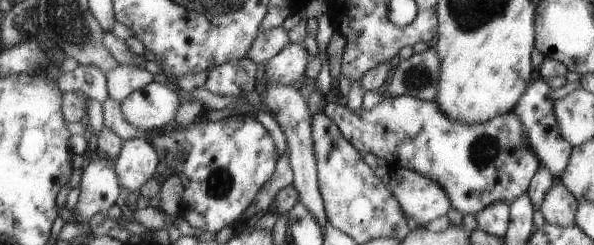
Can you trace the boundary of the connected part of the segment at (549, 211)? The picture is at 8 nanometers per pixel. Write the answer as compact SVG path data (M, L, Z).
M554 179L552 186L544 195L539 210L546 223L561 227L575 224L578 200L558 179Z

